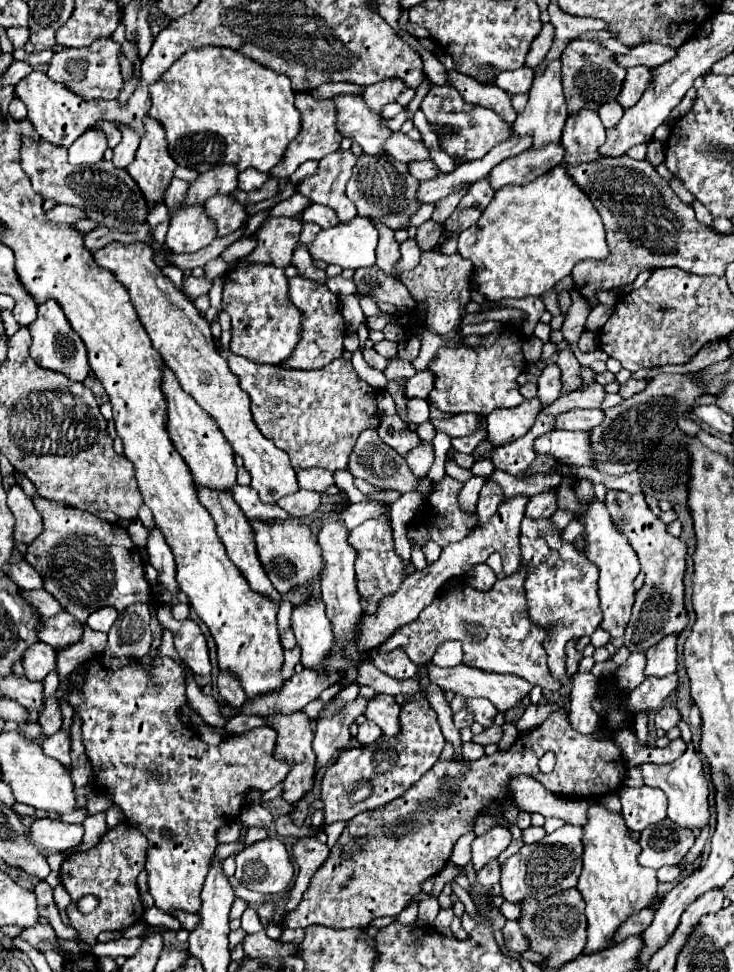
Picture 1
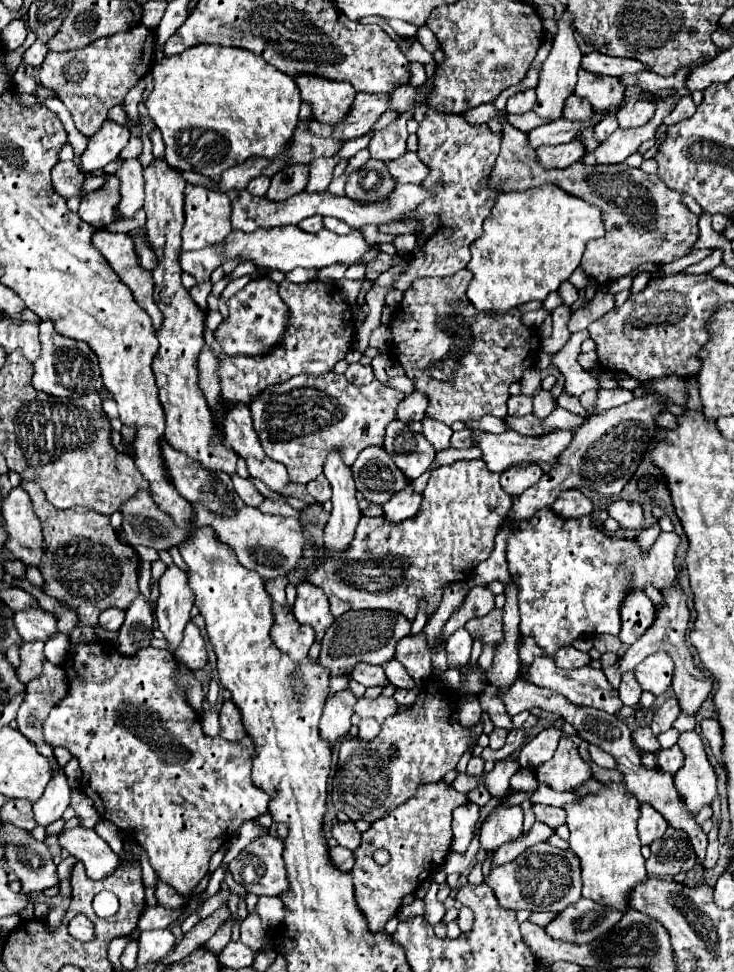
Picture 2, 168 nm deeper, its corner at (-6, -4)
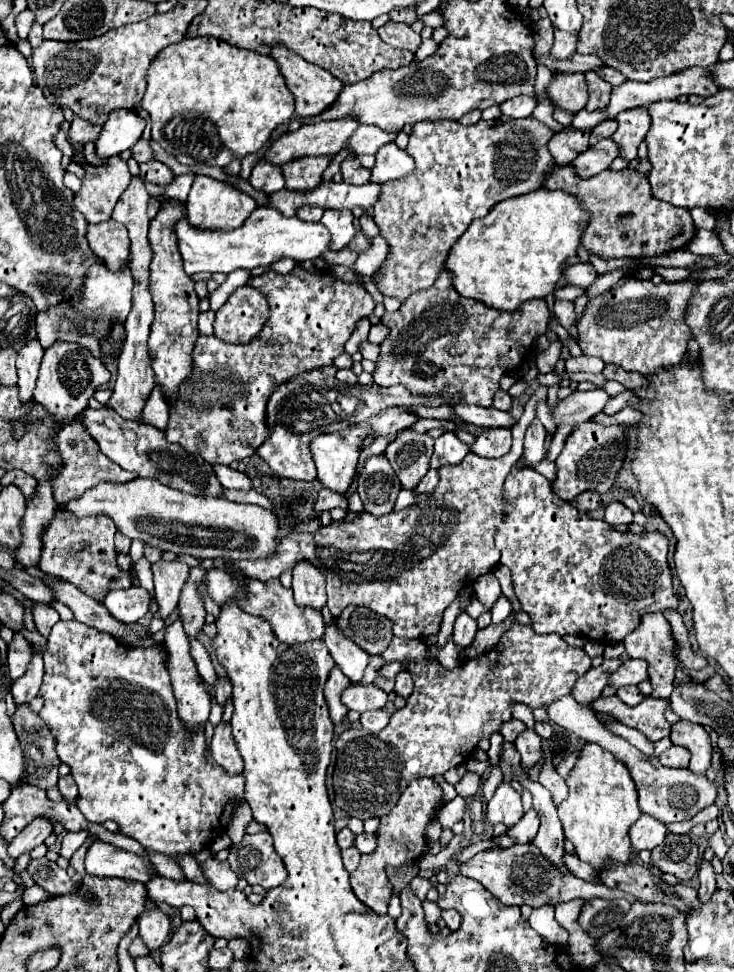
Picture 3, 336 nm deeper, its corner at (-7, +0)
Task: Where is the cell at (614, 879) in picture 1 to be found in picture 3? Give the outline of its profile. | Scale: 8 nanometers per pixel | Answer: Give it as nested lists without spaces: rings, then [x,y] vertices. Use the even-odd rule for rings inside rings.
[[[586,744],[582,746],[580,760],[572,768],[566,784],[570,788],[570,796],[558,806],[558,816],[564,836],[574,844],[578,858],[594,868],[598,880],[608,862],[632,862],[632,842],[628,840],[628,830],[642,812],[636,804],[638,792],[626,766],[602,746]]]

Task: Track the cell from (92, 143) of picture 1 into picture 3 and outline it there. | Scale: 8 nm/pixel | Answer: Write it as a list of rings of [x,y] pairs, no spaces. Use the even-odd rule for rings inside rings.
[[[114,110],[110,112],[102,132],[96,140],[96,156],[108,160],[128,148],[132,148],[142,136],[144,120],[136,116],[134,110]]]

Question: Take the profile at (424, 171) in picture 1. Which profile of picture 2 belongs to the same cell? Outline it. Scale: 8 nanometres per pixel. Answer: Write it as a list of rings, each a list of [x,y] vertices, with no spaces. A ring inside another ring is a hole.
[[[405,152],[403,156],[385,162],[391,178],[399,184],[421,184],[427,176],[427,166],[417,158],[415,152]]]

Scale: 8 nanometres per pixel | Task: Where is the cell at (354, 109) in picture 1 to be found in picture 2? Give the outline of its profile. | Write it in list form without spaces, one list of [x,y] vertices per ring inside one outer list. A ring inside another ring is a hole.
[[[299,74],[295,78],[295,84],[303,102],[311,104],[313,120],[329,126],[337,124],[339,120],[343,120],[343,116],[347,116],[347,110],[351,108],[351,102],[357,94],[351,84],[325,80],[313,74]]]

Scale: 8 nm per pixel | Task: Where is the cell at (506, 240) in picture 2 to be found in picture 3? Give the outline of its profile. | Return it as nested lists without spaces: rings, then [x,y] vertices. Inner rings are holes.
[[[560,190],[536,192],[502,200],[486,218],[474,220],[468,232],[452,246],[446,270],[454,272],[452,284],[460,296],[480,300],[490,308],[514,312],[522,302],[546,298],[556,290],[562,268],[576,256],[590,212]]]

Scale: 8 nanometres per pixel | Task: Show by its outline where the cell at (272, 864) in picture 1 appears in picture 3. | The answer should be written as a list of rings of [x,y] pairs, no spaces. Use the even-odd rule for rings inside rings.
[[[268,832],[246,834],[242,842],[230,846],[228,864],[232,872],[236,872],[238,878],[246,878],[250,886],[260,884],[268,890],[286,880],[286,868]]]

